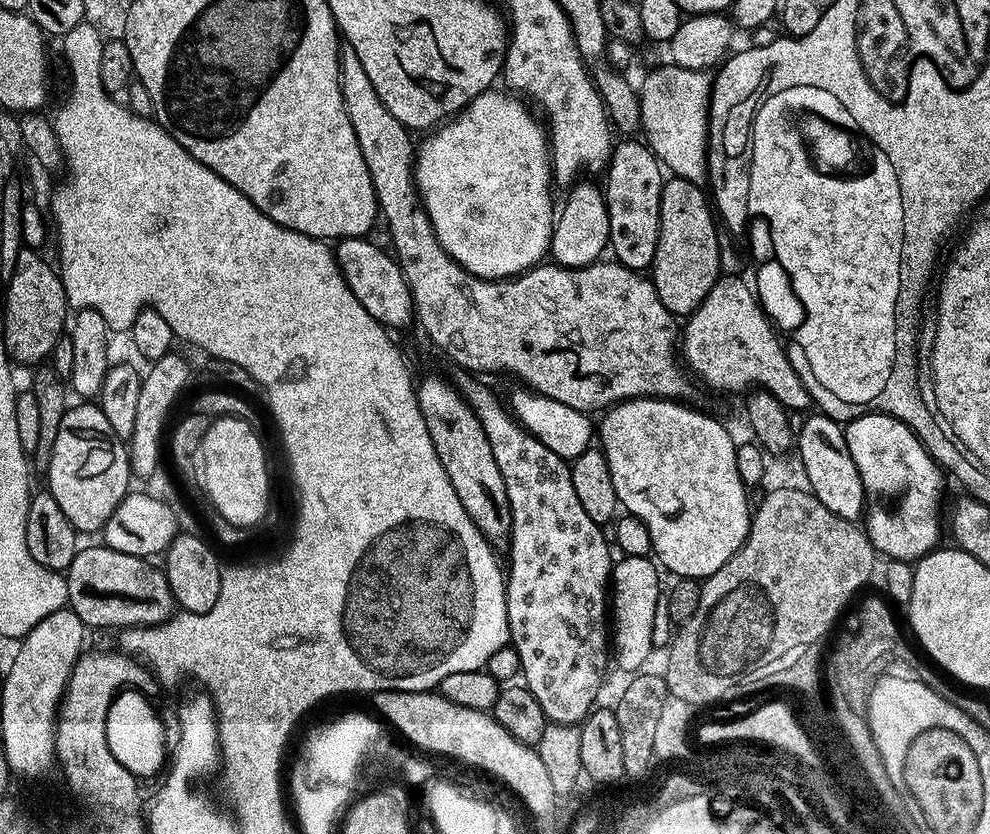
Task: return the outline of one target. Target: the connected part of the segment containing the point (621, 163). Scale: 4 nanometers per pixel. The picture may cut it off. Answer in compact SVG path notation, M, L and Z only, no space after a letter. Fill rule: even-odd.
M624 142L613 149L612 160L606 170L608 180L604 185L611 230L609 247L615 254L615 261L630 270L644 272L653 267L660 236L661 196L666 183L666 174L664 176L663 173L663 165L645 143Z

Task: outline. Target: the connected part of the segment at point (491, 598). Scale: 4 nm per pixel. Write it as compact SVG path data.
M477 546L477 547L468 547L466 552L466 560L467 560L467 567L469 569L469 574L471 576L471 582L472 582L472 614L469 617L468 620L468 631L465 633L465 636L463 637L463 640L461 642L461 645L458 645L449 653L447 656L442 658L440 662L434 664L431 666L428 670L429 675L432 674L436 676L436 678L443 678L446 676L454 675L454 674L466 674L466 673L476 673L476 672L484 672L487 669L487 666L489 662L493 660L498 653L501 652L504 648L507 648L511 645L512 641L512 632L511 632L511 626L509 624L509 604L507 604L507 592L508 592L508 583L507 583L507 575L504 569L504 564L502 568L502 556L503 560L505 557L505 549L502 548L484 548L484 546Z

